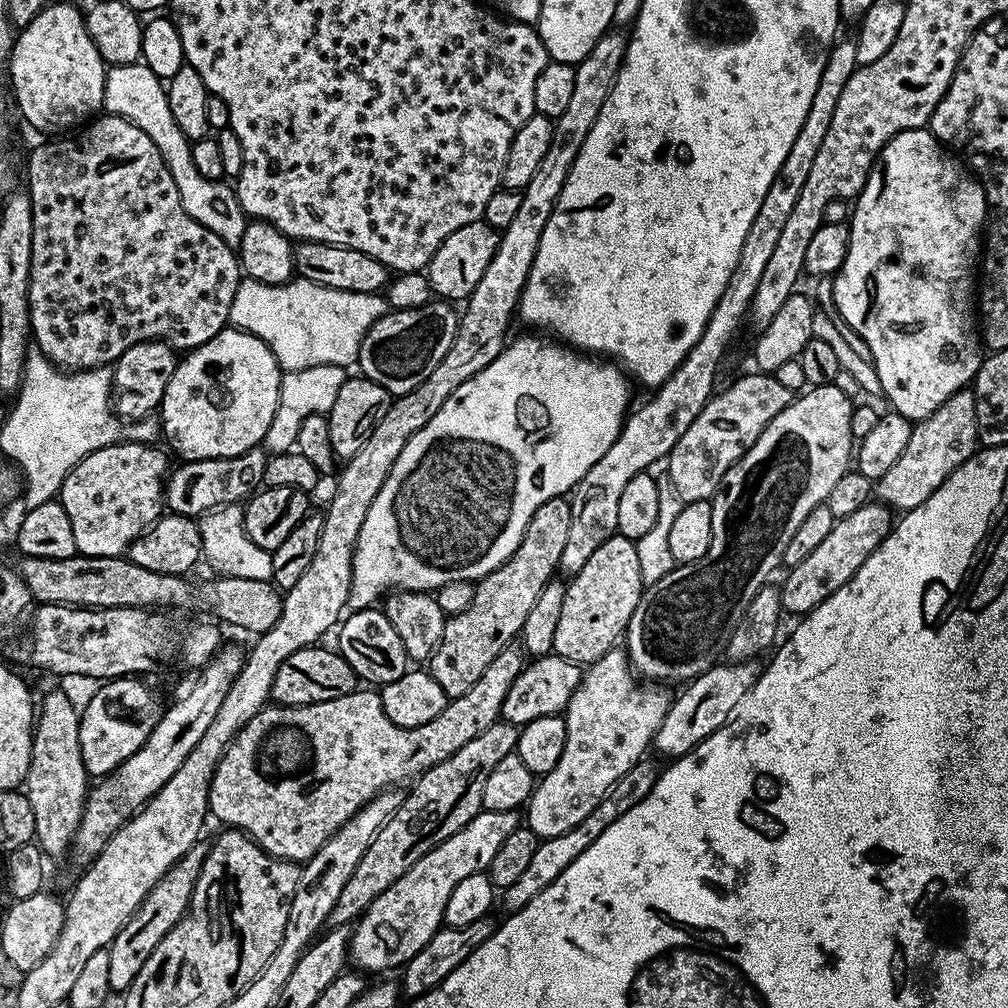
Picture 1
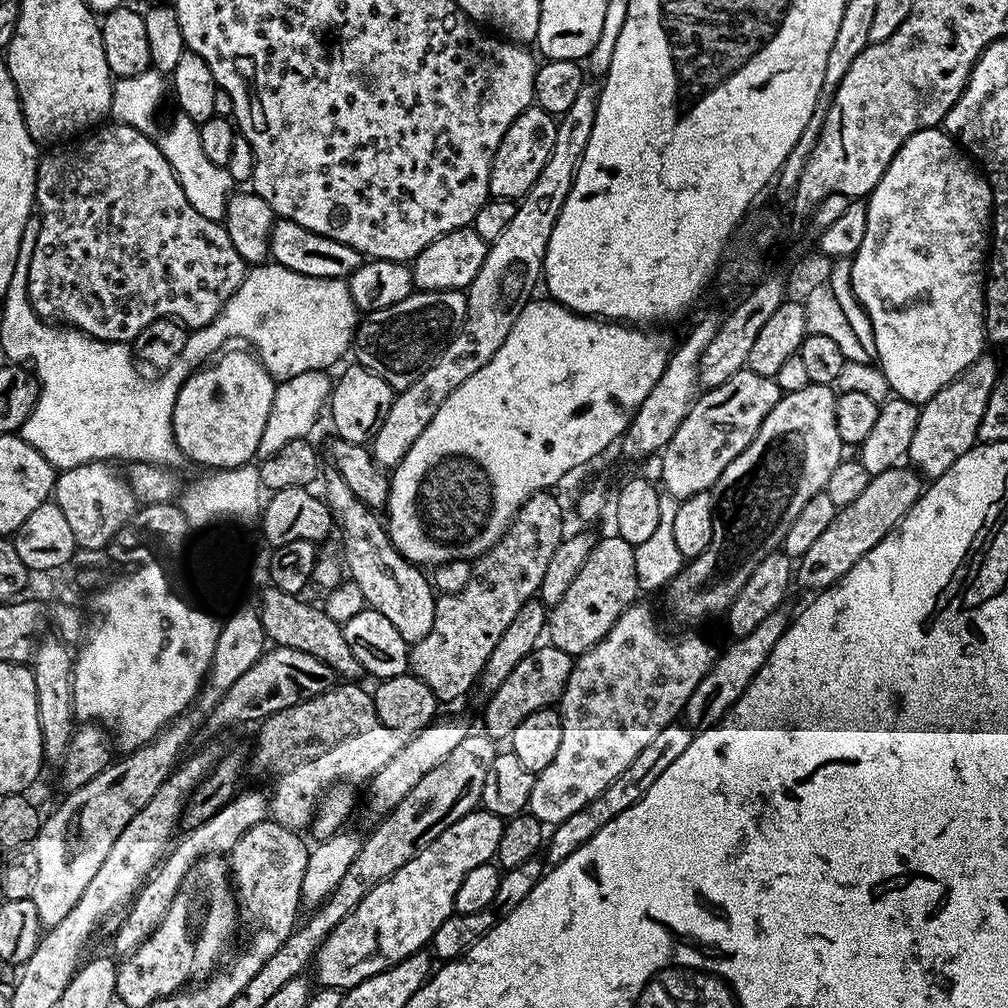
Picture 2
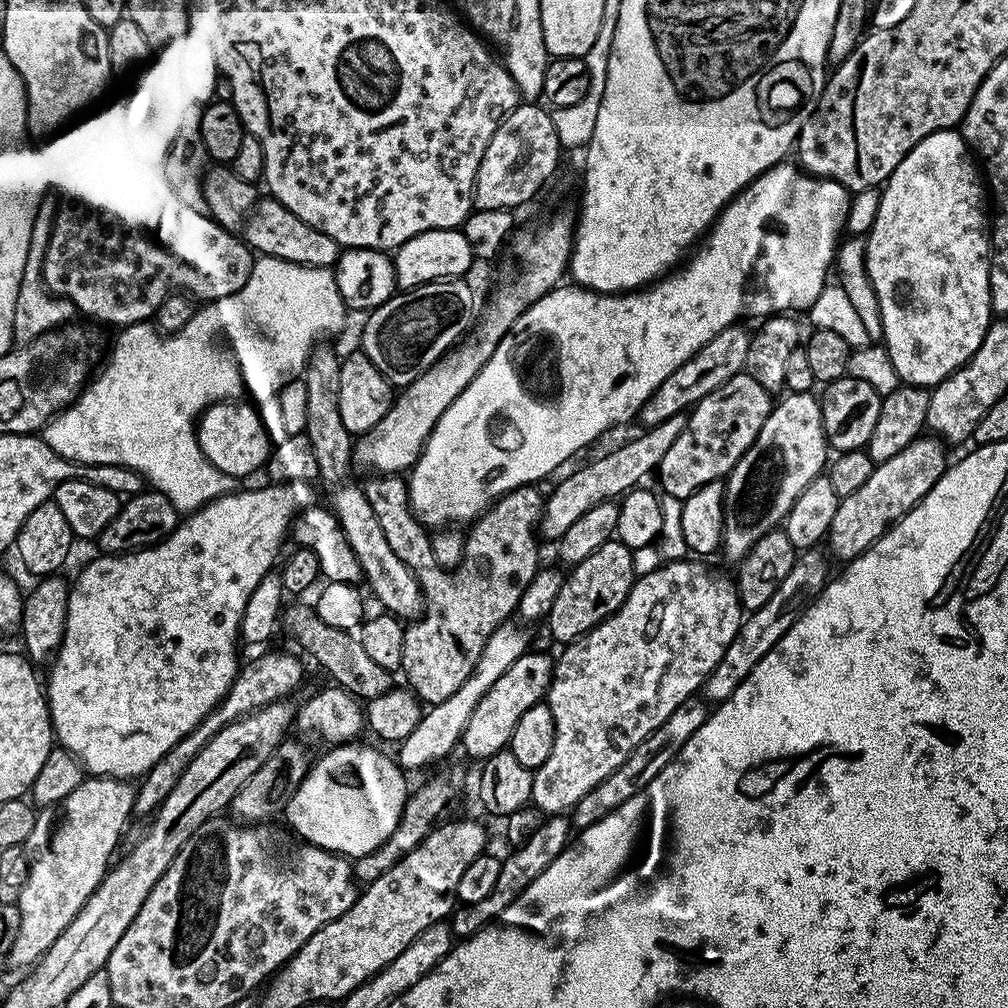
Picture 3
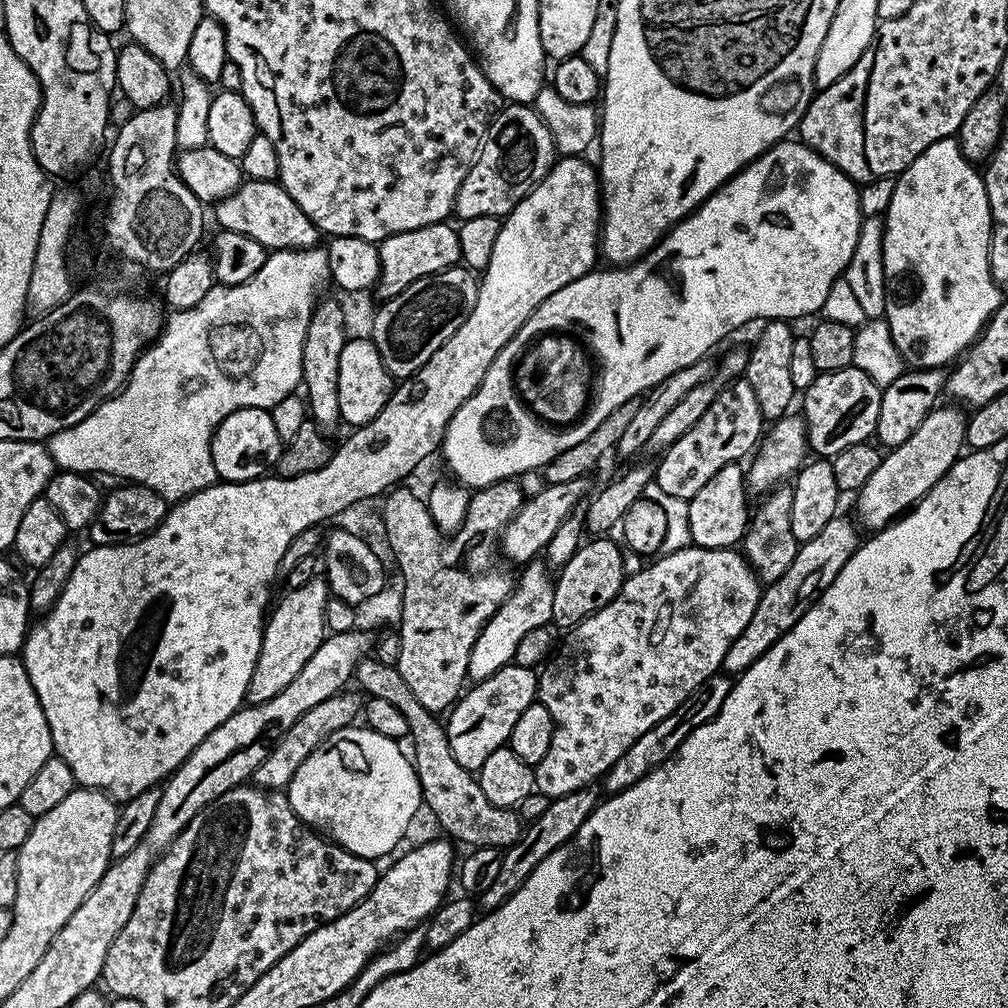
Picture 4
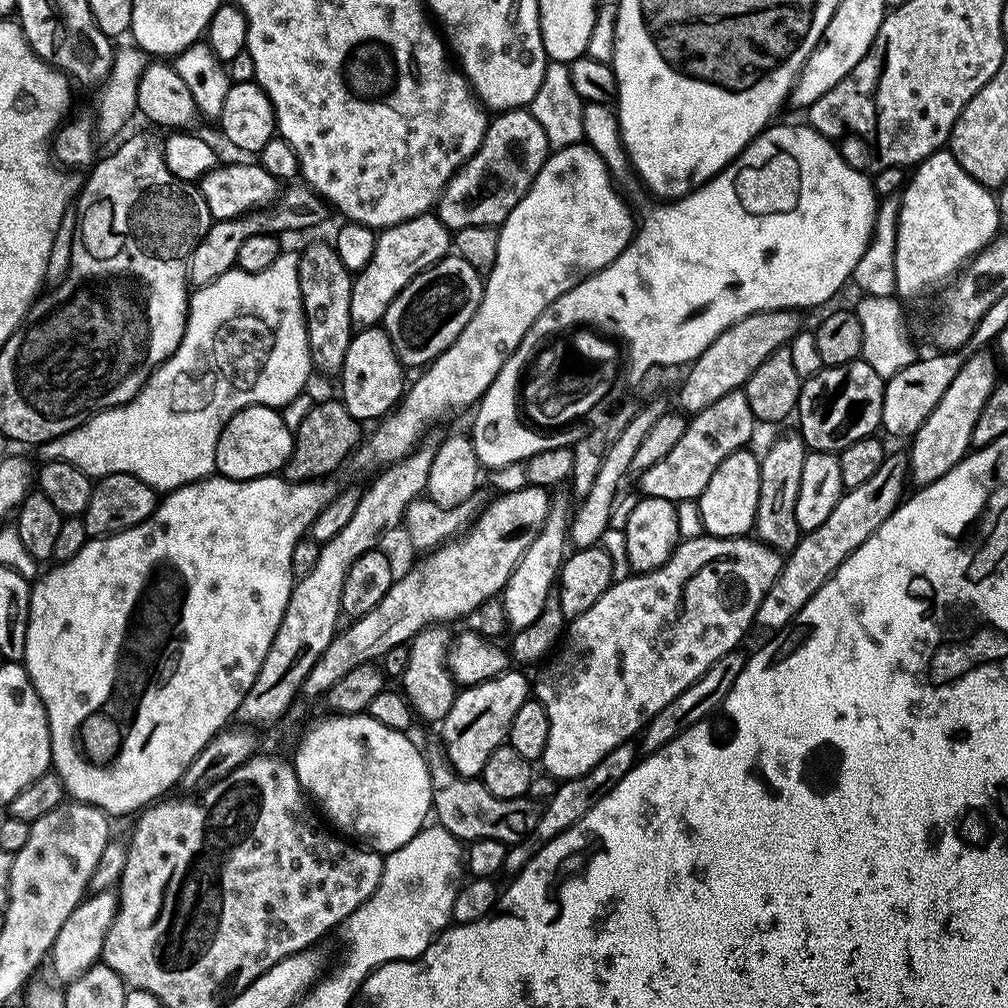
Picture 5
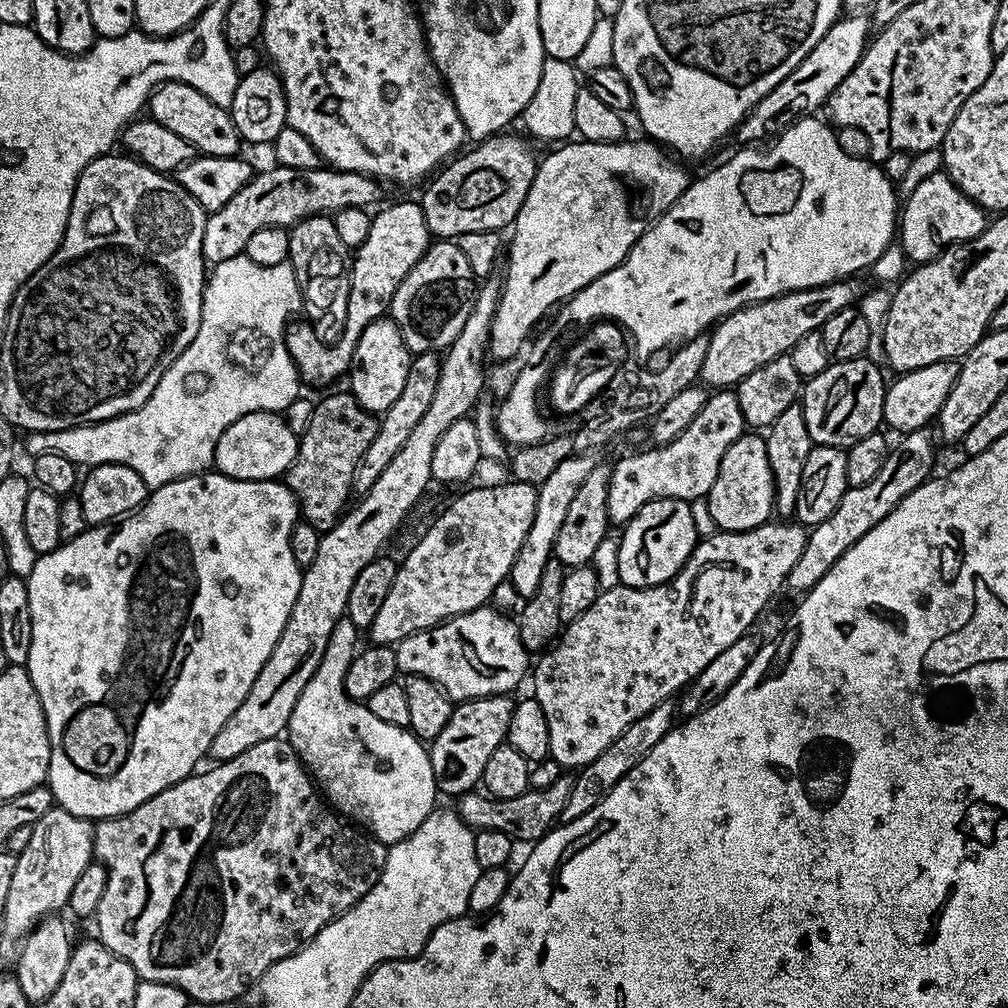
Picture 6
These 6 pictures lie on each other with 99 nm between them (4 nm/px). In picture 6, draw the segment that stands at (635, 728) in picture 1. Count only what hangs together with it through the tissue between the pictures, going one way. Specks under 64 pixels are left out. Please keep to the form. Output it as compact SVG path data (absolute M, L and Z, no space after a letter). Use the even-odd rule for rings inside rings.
M775 522L760 524L758 527L745 532L722 532L718 530L712 536L703 537L673 580L667 580L665 584L659 584L653 588L619 586L601 591L600 596L594 602L594 606L590 606L590 610L586 610L586 614L579 616L559 633L551 651L541 655L539 657L541 660L537 664L535 661L531 676L533 675L532 688L536 691L533 692L534 699L542 706L542 714L546 714L546 726L550 726L548 755L560 763L561 769L579 770L584 765L594 762L594 758L598 758L598 754L602 754L602 750L606 750L606 746L610 746L610 742L614 742L614 738L618 738L618 734L622 734L622 730L626 730L626 726L630 726L630 722L642 718L663 700L673 699L677 693L687 688L698 674L702 674L702 670L706 670L706 666L710 666L710 662L714 662L714 657L717 654L722 654L722 650L726 650L726 646L730 646L730 642L738 642L738 638L742 638L751 629L748 627L759 618L760 611L771 602L772 595L779 588L785 587L790 570L794 570L798 558L802 558L802 550L806 550L809 529L805 525L799 522L776 523L780 524L775 524Z

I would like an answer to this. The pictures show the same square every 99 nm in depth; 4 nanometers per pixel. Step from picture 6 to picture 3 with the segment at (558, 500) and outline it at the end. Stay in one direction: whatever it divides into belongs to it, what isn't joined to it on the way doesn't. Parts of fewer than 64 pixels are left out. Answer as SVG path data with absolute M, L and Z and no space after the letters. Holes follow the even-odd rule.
M507 620L494 630L494 634L487 639L486 646L483 647L482 654L479 655L478 662L475 663L474 670L470 677L466 678L462 686L458 688L446 701L431 705L420 717L418 726L414 726L414 731L404 740L399 741L400 758L398 764L404 770L410 768L424 768L427 764L432 764L435 760L440 760L452 747L461 743L466 722L470 720L475 706L482 700L482 694L490 690L494 684L518 660L524 656L531 645L531 633L521 625L515 626L515 621Z

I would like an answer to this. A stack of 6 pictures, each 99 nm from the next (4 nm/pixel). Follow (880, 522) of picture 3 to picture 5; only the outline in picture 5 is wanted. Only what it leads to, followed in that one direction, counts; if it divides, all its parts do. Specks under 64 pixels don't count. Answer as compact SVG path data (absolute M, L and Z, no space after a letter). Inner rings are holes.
M991 351L988 352L976 352L965 359L954 382L950 382L946 394L942 394L942 402L930 410L930 418L926 418L915 436L911 437L912 449L907 449L906 455L908 474L913 485L923 486L942 478L942 474L963 460L972 448L972 435L978 414L982 414L982 406L986 406L998 383L998 360Z

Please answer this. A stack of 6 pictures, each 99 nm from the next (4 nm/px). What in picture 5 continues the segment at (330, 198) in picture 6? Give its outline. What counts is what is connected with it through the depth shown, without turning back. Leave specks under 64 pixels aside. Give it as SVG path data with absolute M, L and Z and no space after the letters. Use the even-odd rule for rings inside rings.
M296 186L285 187L288 189L285 192L283 189L267 208L261 208L254 212L245 212L243 216L235 216L229 220L218 220L209 224L206 234L200 239L198 246L194 246L194 250L190 254L186 265L189 285L193 289L204 288L210 282L214 282L214 278L218 278L222 274L229 272L231 268L236 267L238 250L242 246L242 242L246 242L246 238L254 238L254 234L262 234L263 232L271 232L273 234L281 234L280 232L300 232L303 228L312 228L315 224L322 223L327 218L328 212L330 213L330 208L326 201L307 186L299 186L300 188L292 187Z

